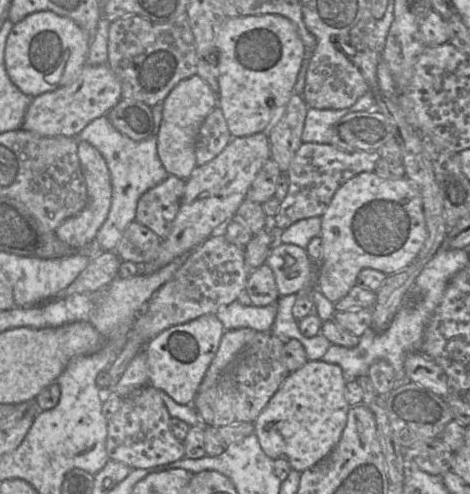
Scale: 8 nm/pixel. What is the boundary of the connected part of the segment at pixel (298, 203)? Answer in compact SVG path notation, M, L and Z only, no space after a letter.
M302 143L286 172L288 191L273 218L276 230L284 230L293 223L310 217L321 217L329 206L336 190L362 172L374 172L380 156L377 151L345 152L331 144Z

